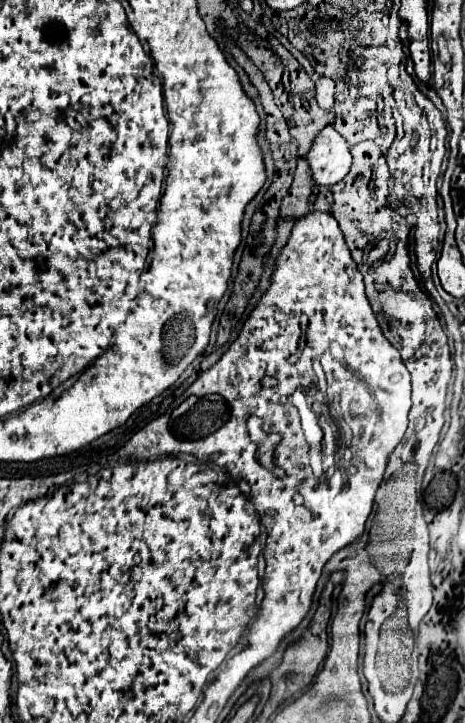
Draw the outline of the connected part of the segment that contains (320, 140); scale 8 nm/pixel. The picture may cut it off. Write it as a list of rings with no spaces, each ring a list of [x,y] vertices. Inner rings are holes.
[[[325,126],[307,154],[313,180],[319,186],[333,186],[345,178],[351,168],[351,152],[345,138],[333,128]]]

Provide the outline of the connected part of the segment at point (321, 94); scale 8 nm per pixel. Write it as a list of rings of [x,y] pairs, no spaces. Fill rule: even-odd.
[[[319,76],[315,78],[315,88],[317,88],[317,104],[323,106],[325,110],[331,110],[335,104],[335,80]]]

